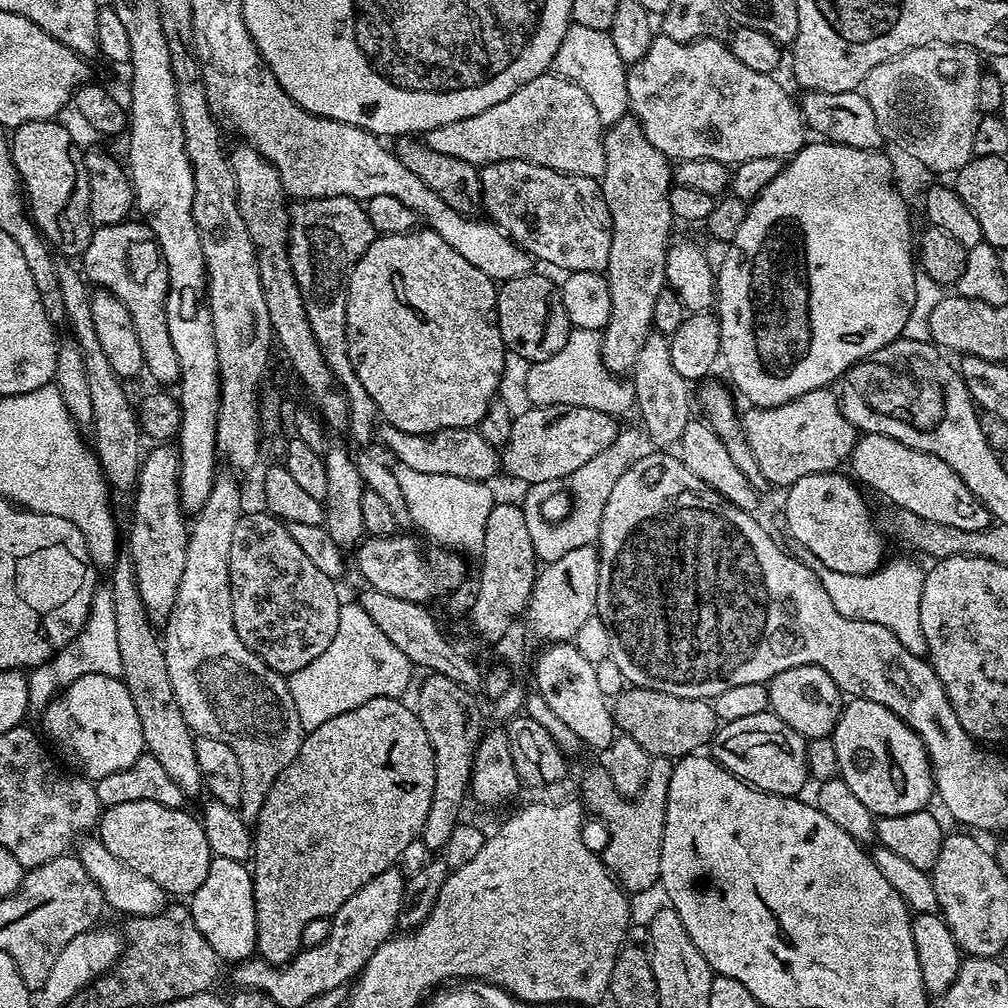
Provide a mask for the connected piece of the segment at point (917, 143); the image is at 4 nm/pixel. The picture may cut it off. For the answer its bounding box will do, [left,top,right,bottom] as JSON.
[862,44,982,173]

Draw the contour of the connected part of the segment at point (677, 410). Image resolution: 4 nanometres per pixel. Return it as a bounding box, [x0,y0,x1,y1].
[630,334,694,450]

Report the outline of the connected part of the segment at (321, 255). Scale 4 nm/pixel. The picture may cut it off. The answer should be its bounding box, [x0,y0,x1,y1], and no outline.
[288,196,378,446]

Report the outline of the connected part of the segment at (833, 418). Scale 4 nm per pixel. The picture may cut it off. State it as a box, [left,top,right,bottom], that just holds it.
[742,387,858,486]

